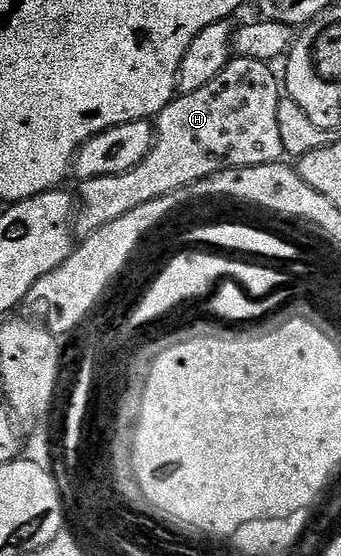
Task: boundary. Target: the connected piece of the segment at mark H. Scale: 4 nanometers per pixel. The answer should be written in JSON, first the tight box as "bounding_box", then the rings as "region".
{"bounding_box":[75,56,285,238],"region":[[[234,56],[199,91],[182,93],[174,96],[173,101],[163,107],[163,111],[155,118],[153,146],[143,159],[131,171],[119,175],[99,175],[99,179],[87,179],[80,182],[79,208],[75,213],[75,233],[78,238],[89,237],[99,227],[107,227],[107,223],[115,223],[115,219],[123,219],[127,211],[135,211],[135,207],[143,207],[143,203],[151,203],[160,197],[173,197],[177,192],[188,190],[196,181],[207,179],[224,169],[242,169],[243,167],[259,167],[267,163],[278,163],[285,157],[283,143],[279,132],[279,103],[283,96],[279,77],[273,74],[274,66],[267,61],[247,59]]]}

